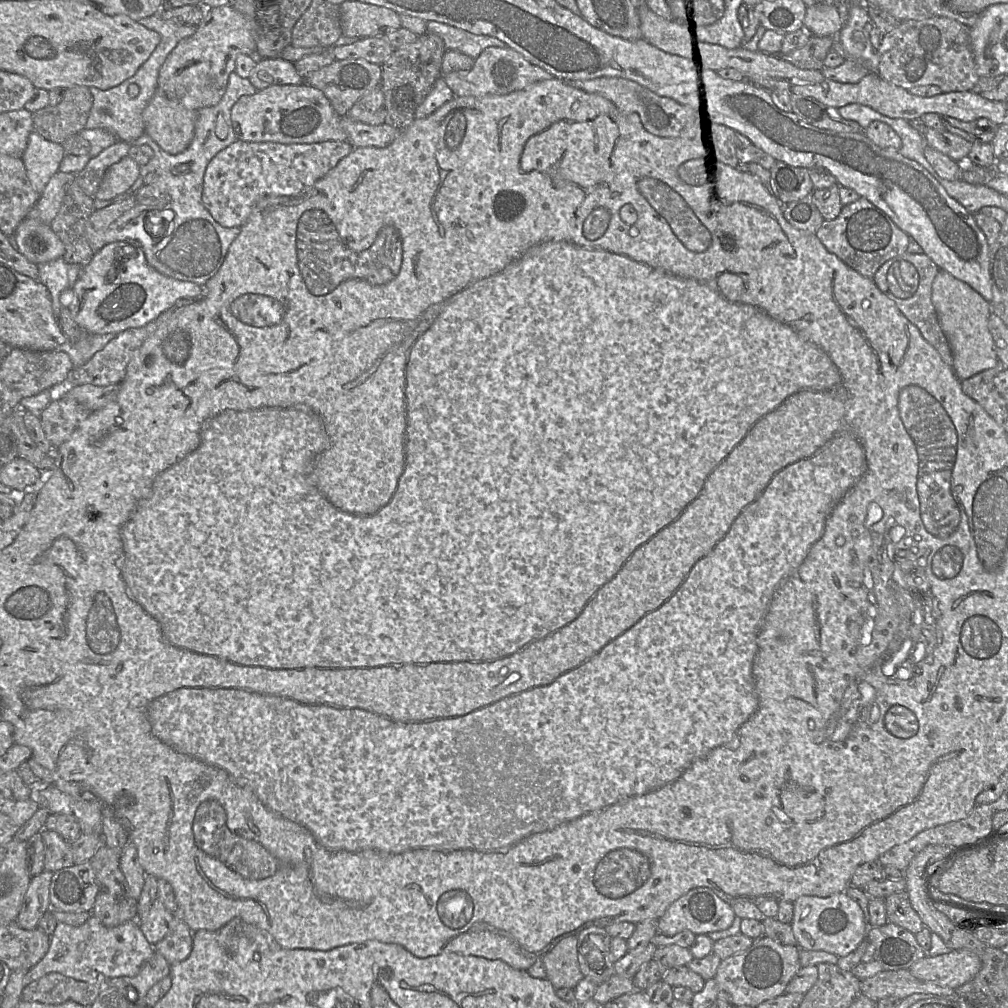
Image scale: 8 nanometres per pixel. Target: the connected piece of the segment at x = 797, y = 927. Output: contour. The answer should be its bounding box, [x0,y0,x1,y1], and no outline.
[793,892,869,957]

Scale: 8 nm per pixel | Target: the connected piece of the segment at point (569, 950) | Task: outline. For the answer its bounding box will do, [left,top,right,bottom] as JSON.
[543,935,583,989]

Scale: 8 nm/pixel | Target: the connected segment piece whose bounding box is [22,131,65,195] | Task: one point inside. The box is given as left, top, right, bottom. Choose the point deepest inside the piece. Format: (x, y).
(41, 158)

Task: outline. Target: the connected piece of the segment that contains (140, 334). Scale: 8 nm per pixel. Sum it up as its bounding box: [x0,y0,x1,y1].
[65,299,197,386]

